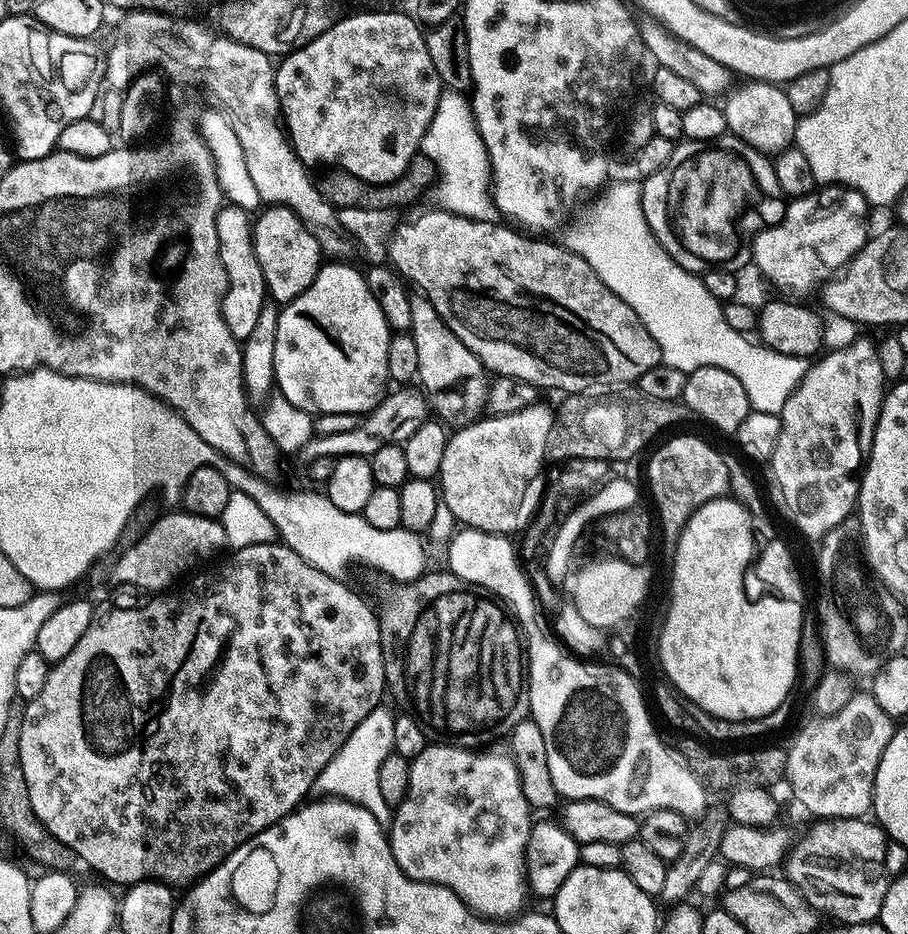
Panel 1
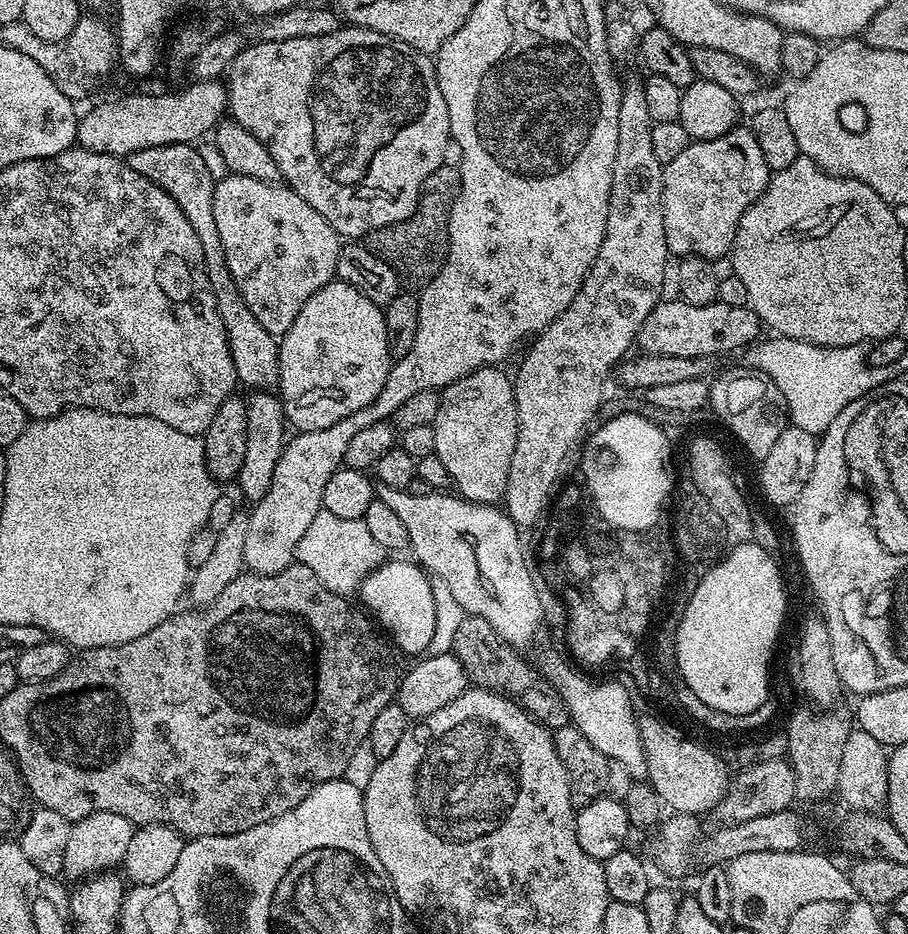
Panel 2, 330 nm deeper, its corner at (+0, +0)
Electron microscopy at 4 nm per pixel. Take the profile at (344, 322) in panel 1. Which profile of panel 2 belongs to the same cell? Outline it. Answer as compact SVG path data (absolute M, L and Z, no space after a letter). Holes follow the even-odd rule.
M332 279L322 290L318 290L298 310L298 318L294 318L294 326L284 333L279 341L280 380L278 395L284 405L284 419L293 429L301 432L322 430L326 426L334 426L334 422L342 422L346 414L354 414L354 410L362 410L362 406L370 406L374 398L382 390L386 382L386 374L390 367L388 343L386 342L386 322L381 305L370 302L366 294L362 294L354 286L338 279Z

